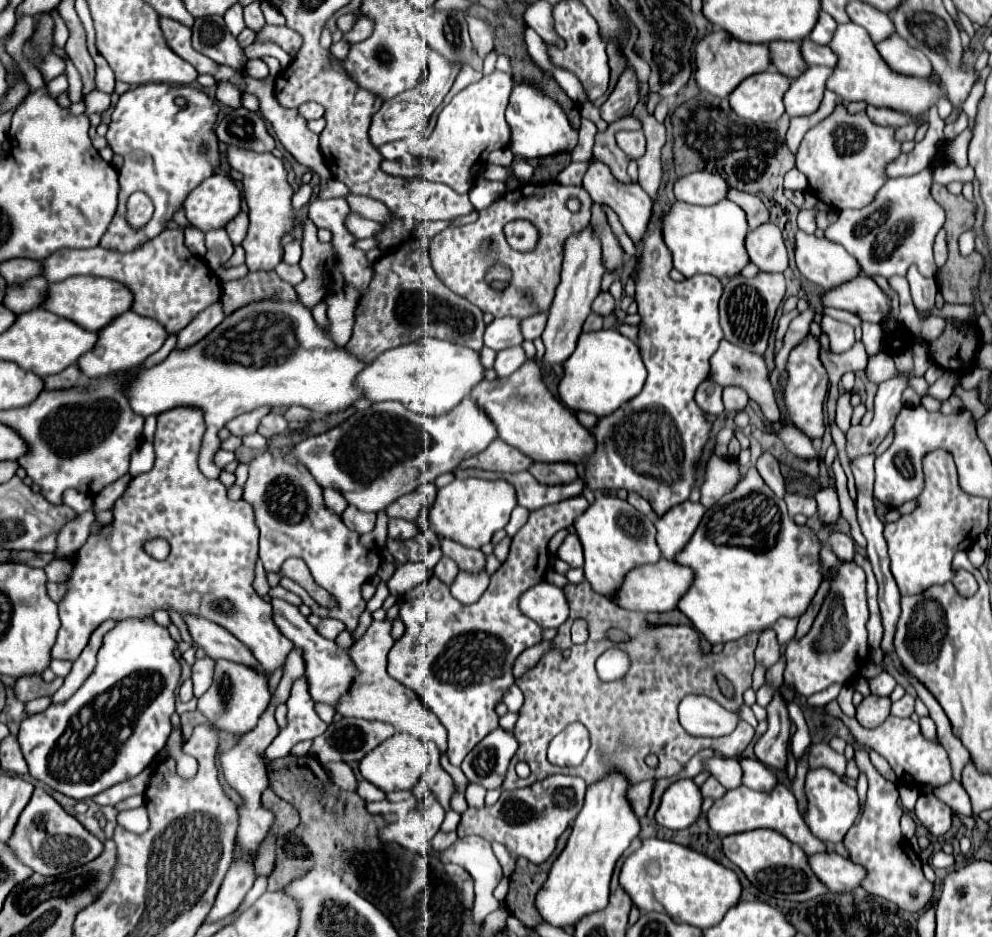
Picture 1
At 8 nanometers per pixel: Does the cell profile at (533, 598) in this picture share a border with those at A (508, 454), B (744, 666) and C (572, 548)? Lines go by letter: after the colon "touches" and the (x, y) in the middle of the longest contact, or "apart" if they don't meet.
A: apart
B: touches (568, 606)
C: apart

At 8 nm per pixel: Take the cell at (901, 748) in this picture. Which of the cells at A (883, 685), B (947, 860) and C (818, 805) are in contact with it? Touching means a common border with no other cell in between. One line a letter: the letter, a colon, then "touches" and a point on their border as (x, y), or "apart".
A: apart
B: apart
C: apart

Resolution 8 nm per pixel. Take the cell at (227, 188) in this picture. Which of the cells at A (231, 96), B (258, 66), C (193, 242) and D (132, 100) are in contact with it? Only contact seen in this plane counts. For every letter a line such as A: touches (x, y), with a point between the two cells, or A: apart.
A: apart
B: apart
C: touches (197, 227)
D: touches (196, 186)

